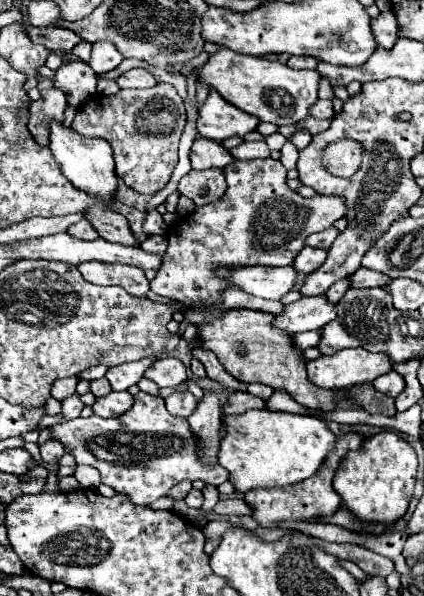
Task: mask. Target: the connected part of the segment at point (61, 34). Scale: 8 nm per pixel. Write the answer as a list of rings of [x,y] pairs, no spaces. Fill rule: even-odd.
[[[25,27],[25,33],[29,35],[31,41],[51,49],[51,51],[71,51],[81,39],[69,31],[69,29],[59,29],[59,27]]]

